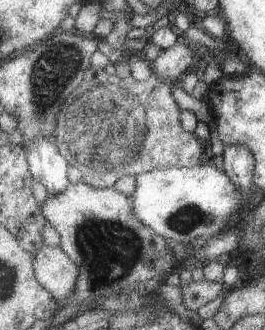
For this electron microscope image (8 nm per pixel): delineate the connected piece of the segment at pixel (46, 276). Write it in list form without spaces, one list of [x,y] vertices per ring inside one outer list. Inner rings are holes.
[[[44,245],[34,255],[37,281],[59,302],[77,289],[80,267],[60,248]]]

